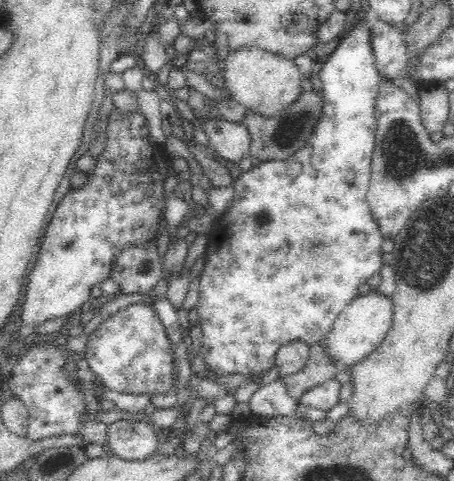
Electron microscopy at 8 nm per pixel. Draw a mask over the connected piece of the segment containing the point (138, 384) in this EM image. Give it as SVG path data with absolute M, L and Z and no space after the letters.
M137 302L128 305L124 309L116 310L111 317L102 321L98 328L86 339L84 347L85 359L88 362L88 366L90 366L90 370L94 372L94 375L98 377L99 381L107 389L134 395L144 393L148 396L167 395L175 389L174 353L176 346L169 340L166 328L164 328L162 320L158 318L152 305L146 304Z

